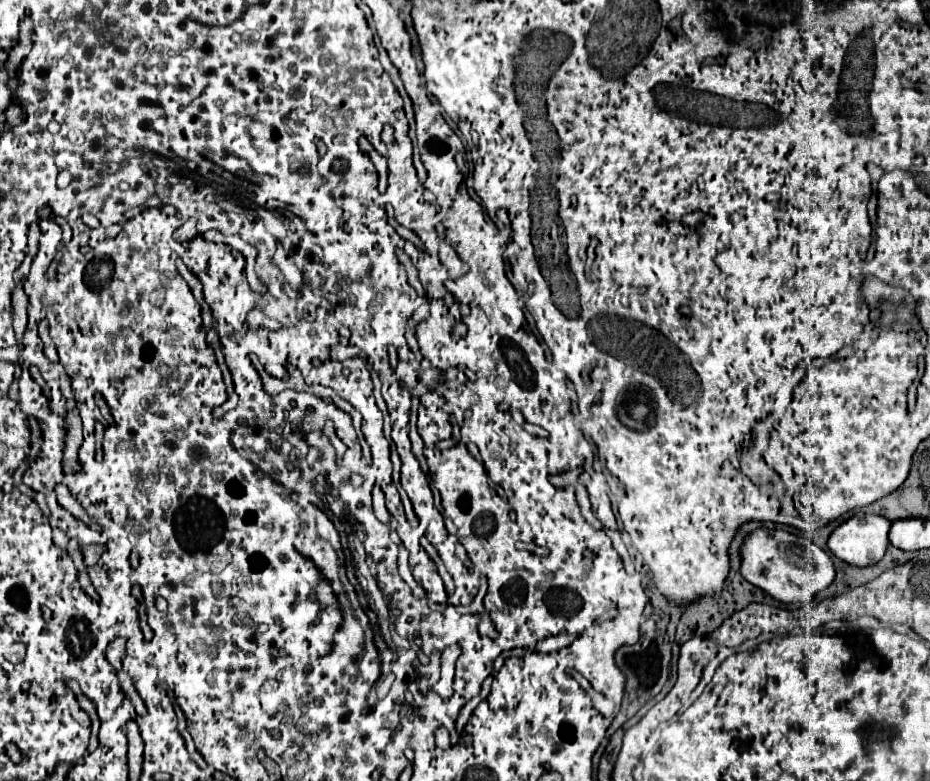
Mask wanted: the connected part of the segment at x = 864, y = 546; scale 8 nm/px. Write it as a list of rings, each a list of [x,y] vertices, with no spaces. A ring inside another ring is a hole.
[[[855,514],[853,518],[849,518],[847,522],[843,522],[829,538],[829,550],[843,562],[851,564],[851,566],[857,566],[857,568],[863,568],[863,566],[873,566],[877,564],[883,556],[885,556],[885,550],[889,546],[889,528],[891,528],[891,522],[883,516],[877,516],[877,514]]]

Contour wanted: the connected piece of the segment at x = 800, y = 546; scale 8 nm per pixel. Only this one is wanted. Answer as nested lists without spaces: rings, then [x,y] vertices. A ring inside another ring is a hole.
[[[761,528],[751,532],[743,544],[741,574],[747,582],[765,590],[771,598],[783,604],[799,602],[801,606],[809,606],[811,600],[835,580],[835,566],[829,554],[809,538],[799,538],[785,530]]]

